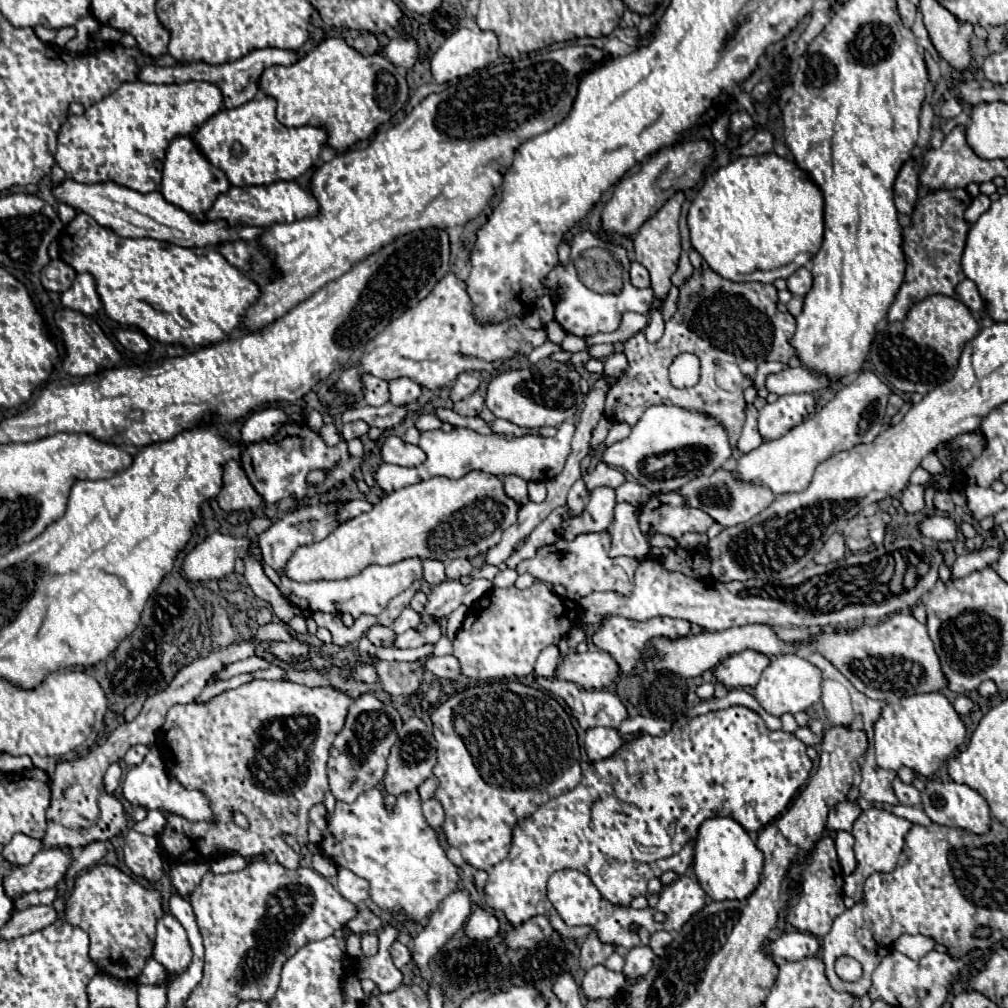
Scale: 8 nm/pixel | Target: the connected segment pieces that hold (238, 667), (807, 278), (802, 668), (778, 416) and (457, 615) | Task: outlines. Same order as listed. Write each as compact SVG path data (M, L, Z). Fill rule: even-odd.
M253 655L253 657L249 657L249 659L231 663L225 671L217 673L217 675L213 677L213 681L217 681L217 679L229 679L231 675L239 675L239 673L253 673L253 671L257 671L257 669L267 669L267 667L271 667L271 663L269 663L265 657Z
M801 267L801 269L797 269L789 279L787 279L787 287L789 287L789 291L793 293L793 295L807 295L809 293L809 289L811 289L811 285L813 285L813 275L811 275L811 271L807 269L807 267Z
M795 653L775 655L775 657L771 657L769 667L763 671L763 675L755 687L755 699L767 713L771 713L775 717L781 717L783 713L805 711L821 699L821 681L823 681L821 671L807 659L801 659Z
M797 393L783 395L775 403L767 403L759 411L759 433L763 439L775 439L799 425L809 413L815 411L819 395Z
M460 605L447 619L447 635L451 641L454 639L457 631L460 629L465 617L469 613L469 608L465 605Z

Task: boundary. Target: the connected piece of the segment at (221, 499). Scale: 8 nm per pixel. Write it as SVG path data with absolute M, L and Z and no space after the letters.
M235 459L225 463L223 487L217 495L217 503L223 511L257 509L261 505L261 497L255 493L255 489L251 489L247 475L243 473L239 461L235 461Z

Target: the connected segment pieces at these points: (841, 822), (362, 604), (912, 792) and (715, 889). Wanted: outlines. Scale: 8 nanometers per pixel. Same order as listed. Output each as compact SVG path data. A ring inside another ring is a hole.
M843 801L831 809L829 819L827 819L827 831L837 833L837 831L849 831L855 817L859 817L861 807L855 801Z
M417 557L393 563L389 567L379 567L371 565L363 569L357 577L341 579L341 581L313 581L313 583L297 583L297 581L287 581L287 577L281 575L281 585L279 591L297 607L301 609L311 609L311 611L323 611L323 613L351 613L353 617L359 617L361 613L367 615L379 615L385 605L409 589L409 585L415 579L423 579L421 575L421 563Z
M895 777L893 781L893 789L903 805L913 805L913 807L921 805L921 793L913 785L905 785L899 777Z
M711 817L707 819L695 843L693 869L699 885L713 901L725 899L747 899L759 885L763 873L763 853L757 849L751 835L731 817Z

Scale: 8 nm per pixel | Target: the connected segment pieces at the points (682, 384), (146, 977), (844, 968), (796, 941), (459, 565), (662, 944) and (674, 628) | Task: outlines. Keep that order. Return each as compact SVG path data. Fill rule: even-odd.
M681 353L669 367L669 381L677 389L693 387L699 381L699 357L693 353Z
M151 959L147 963L147 967L143 969L143 973L137 977L137 983L155 985L155 983L163 983L165 979L167 979L167 971L163 969L163 965L159 965L155 959Z
M843 955L835 961L835 973L843 979L843 981L857 981L857 961Z
M791 931L791 933L783 933L775 941L769 941L765 945L765 951L771 953L773 957L801 961L805 957L815 957L819 953L819 941L811 933Z
M453 559L451 563L447 563L445 573L449 579L459 579L463 575L469 575L471 569L473 569L473 565L467 559Z
M659 931L659 933L653 933L653 935L651 935L649 945L651 945L655 951L659 951L659 949L665 949L671 941L673 941L673 939L671 939L671 935L669 935L667 931Z
M609 617L593 635L595 647L611 653L619 663L635 663L639 665L640 659L645 653L645 645L649 639L661 637L661 639L679 639L687 637L691 633L691 627L683 619L671 619L671 617L653 617L649 621L631 621L625 617Z

